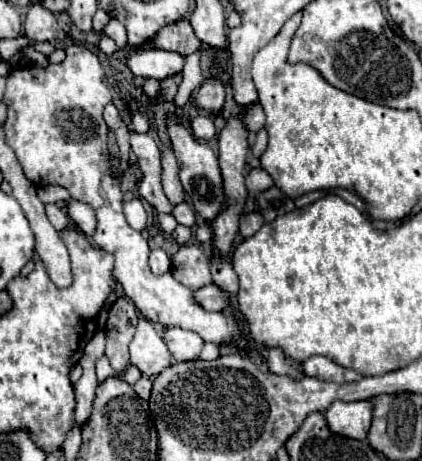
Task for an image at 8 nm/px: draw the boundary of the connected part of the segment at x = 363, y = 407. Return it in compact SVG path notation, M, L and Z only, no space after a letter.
M338 400L324 412L324 418L328 422L330 432L354 440L364 440L370 430L372 406L366 400L358 400L358 402Z

